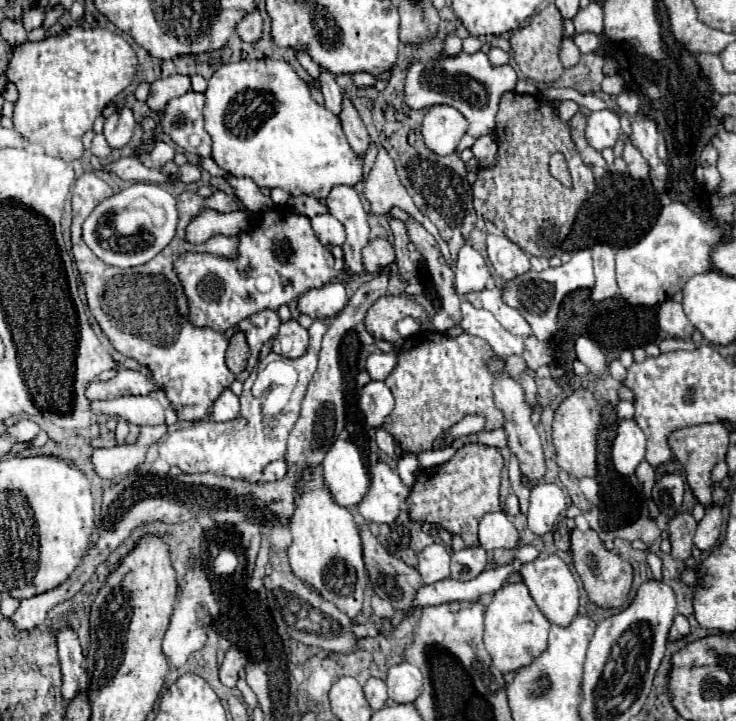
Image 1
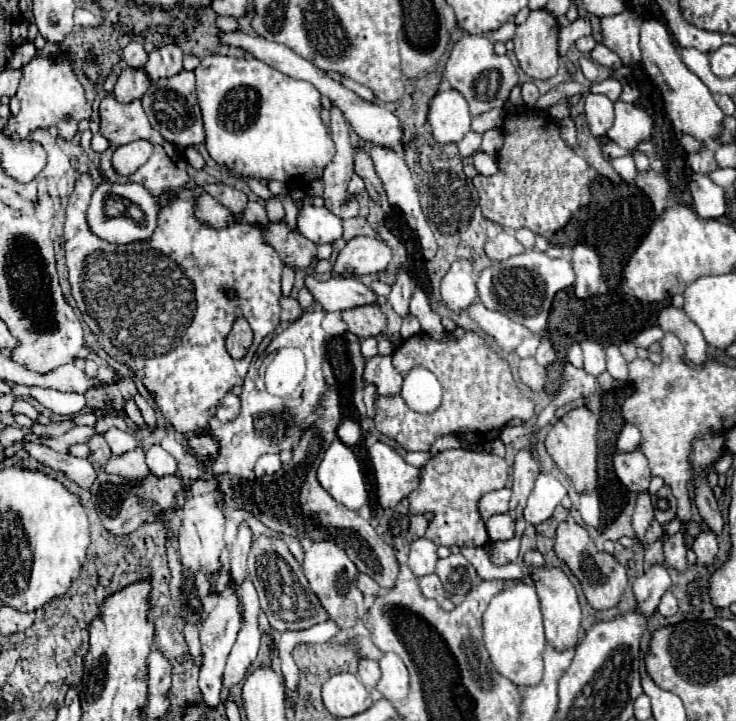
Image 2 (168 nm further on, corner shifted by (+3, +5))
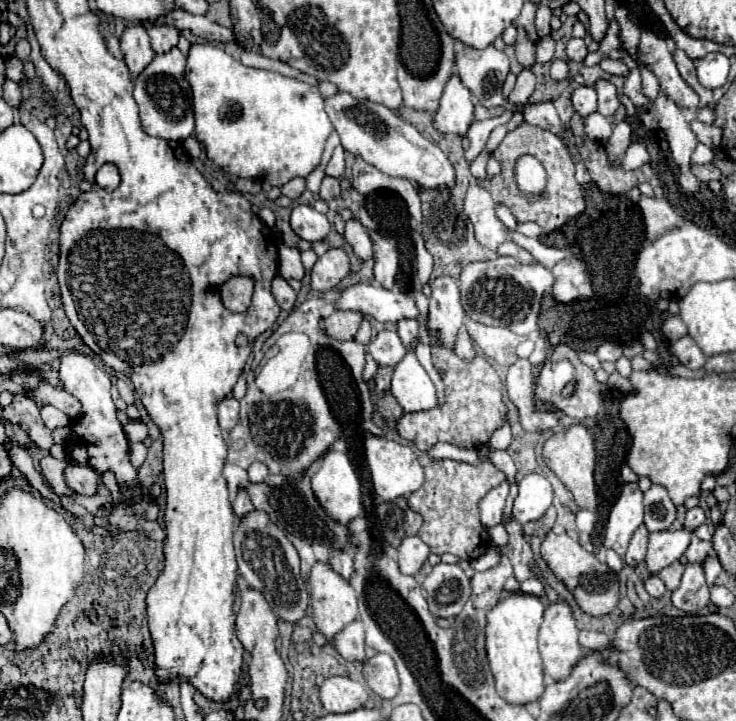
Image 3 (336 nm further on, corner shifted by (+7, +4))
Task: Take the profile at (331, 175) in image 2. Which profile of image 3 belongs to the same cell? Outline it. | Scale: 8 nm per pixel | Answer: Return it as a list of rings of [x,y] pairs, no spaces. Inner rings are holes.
[[[337,146],[329,164],[325,166],[325,174],[333,176],[333,178],[341,178],[343,172],[345,172],[345,150],[343,150],[343,146]]]

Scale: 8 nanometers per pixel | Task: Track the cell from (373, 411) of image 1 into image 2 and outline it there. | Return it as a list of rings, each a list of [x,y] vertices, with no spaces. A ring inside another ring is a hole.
[[[375,355],[365,365],[365,383],[377,385],[377,395],[395,395],[401,391],[403,375],[393,369],[391,355]]]

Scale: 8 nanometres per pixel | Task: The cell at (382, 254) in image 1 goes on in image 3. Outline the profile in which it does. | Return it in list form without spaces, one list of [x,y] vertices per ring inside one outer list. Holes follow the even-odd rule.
[[[329,248],[311,270],[311,286],[315,290],[335,288],[351,272],[351,262],[345,250]]]

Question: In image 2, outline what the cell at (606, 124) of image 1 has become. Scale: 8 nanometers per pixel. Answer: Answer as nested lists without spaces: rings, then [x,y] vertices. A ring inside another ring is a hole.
[[[599,93],[585,95],[585,117],[589,129],[595,137],[605,137],[607,129],[613,125],[613,101]]]

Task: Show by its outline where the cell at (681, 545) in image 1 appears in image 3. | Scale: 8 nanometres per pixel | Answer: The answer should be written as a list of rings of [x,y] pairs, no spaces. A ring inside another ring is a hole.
[[[675,560],[673,564],[669,564],[665,570],[661,570],[659,578],[665,582],[667,590],[675,590],[681,582],[681,576],[683,576],[683,564],[679,560]]]

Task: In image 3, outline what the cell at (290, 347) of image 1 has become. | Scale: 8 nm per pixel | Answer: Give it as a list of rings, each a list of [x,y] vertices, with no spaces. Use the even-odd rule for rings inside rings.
[[[277,276],[273,280],[273,296],[275,296],[277,304],[281,306],[281,310],[285,310],[285,312],[289,312],[295,306],[295,302],[297,302],[295,290],[281,276]]]

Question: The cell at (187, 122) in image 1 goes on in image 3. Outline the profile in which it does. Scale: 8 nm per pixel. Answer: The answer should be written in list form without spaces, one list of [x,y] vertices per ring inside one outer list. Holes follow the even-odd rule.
[[[173,48],[169,54],[153,58],[153,62],[135,80],[133,96],[139,106],[139,116],[145,134],[175,142],[183,142],[189,136],[193,136],[193,94],[189,82],[185,80],[185,56],[177,48]]]

